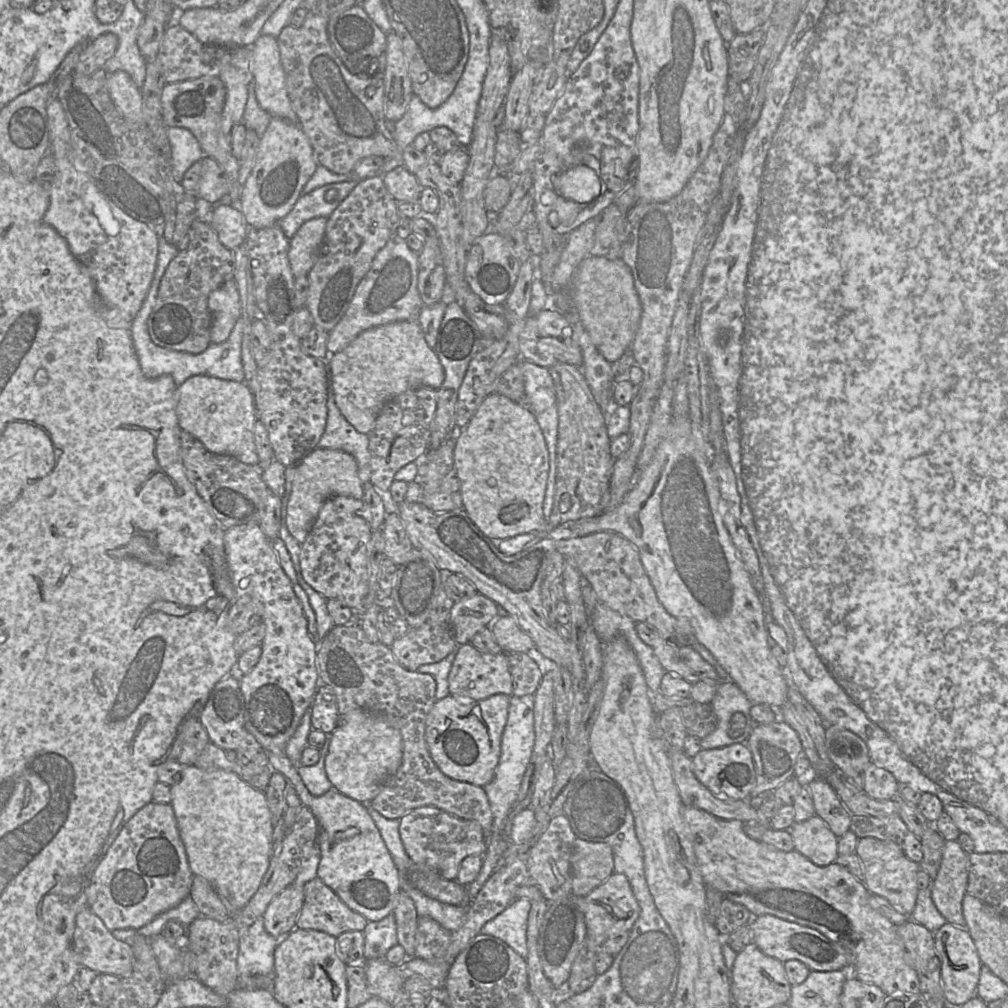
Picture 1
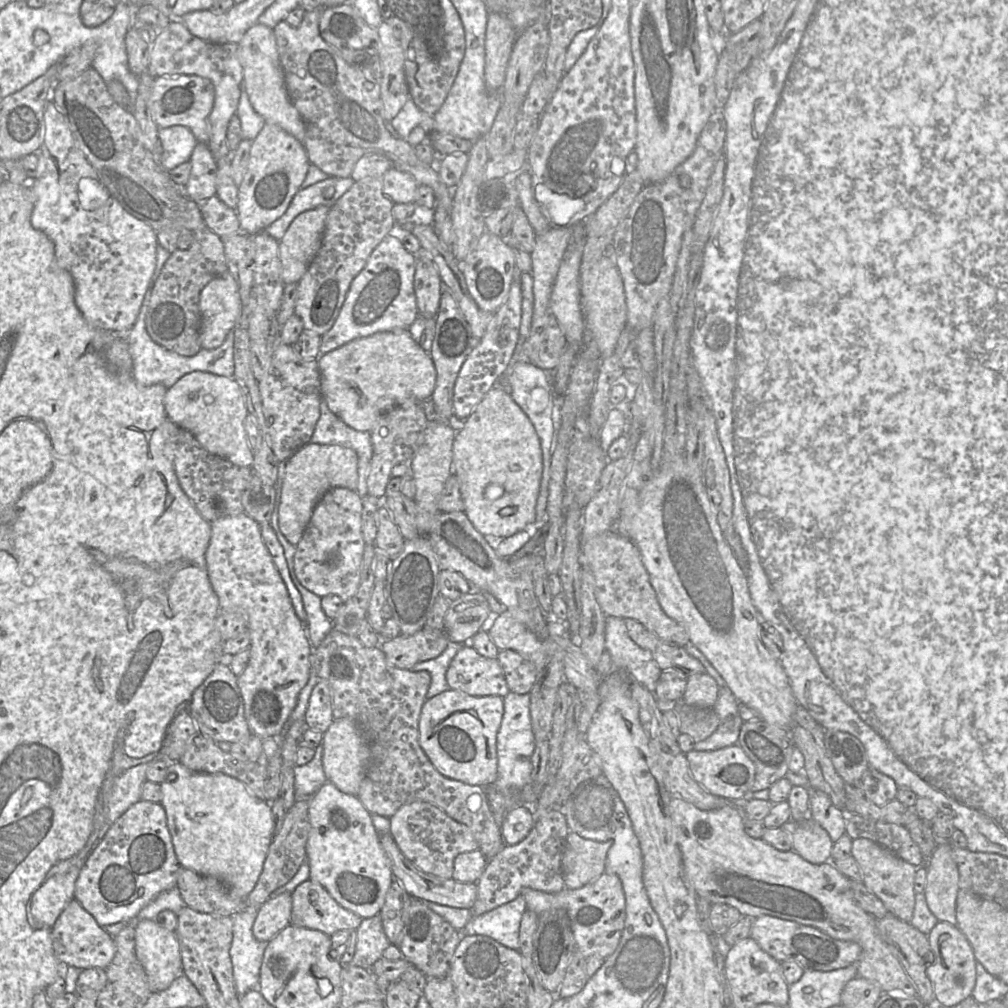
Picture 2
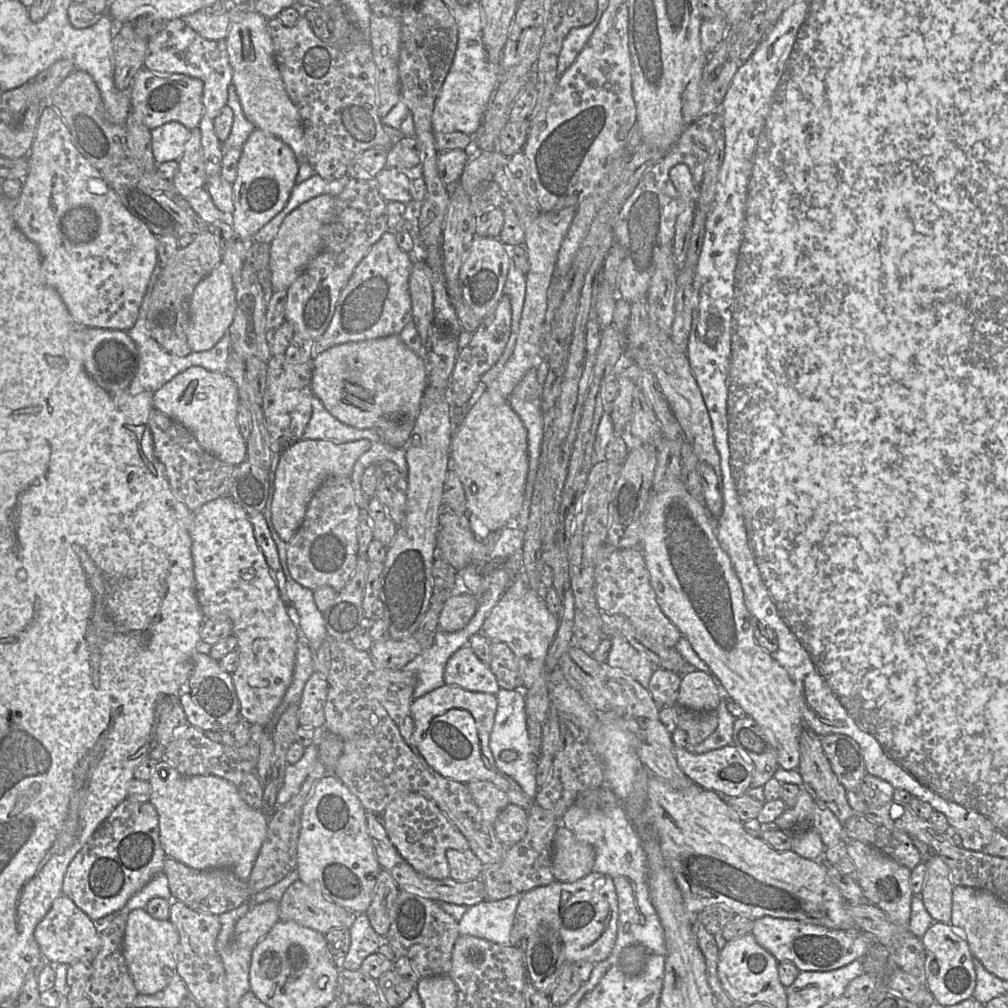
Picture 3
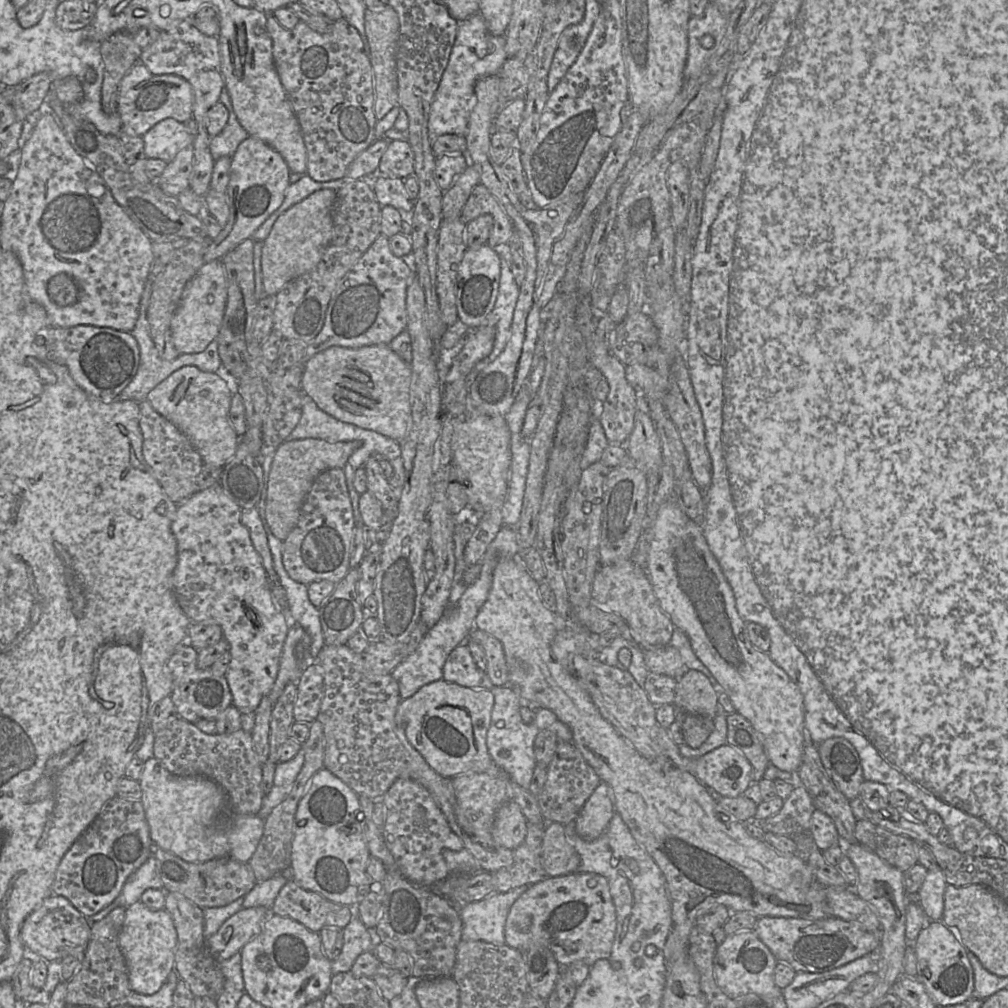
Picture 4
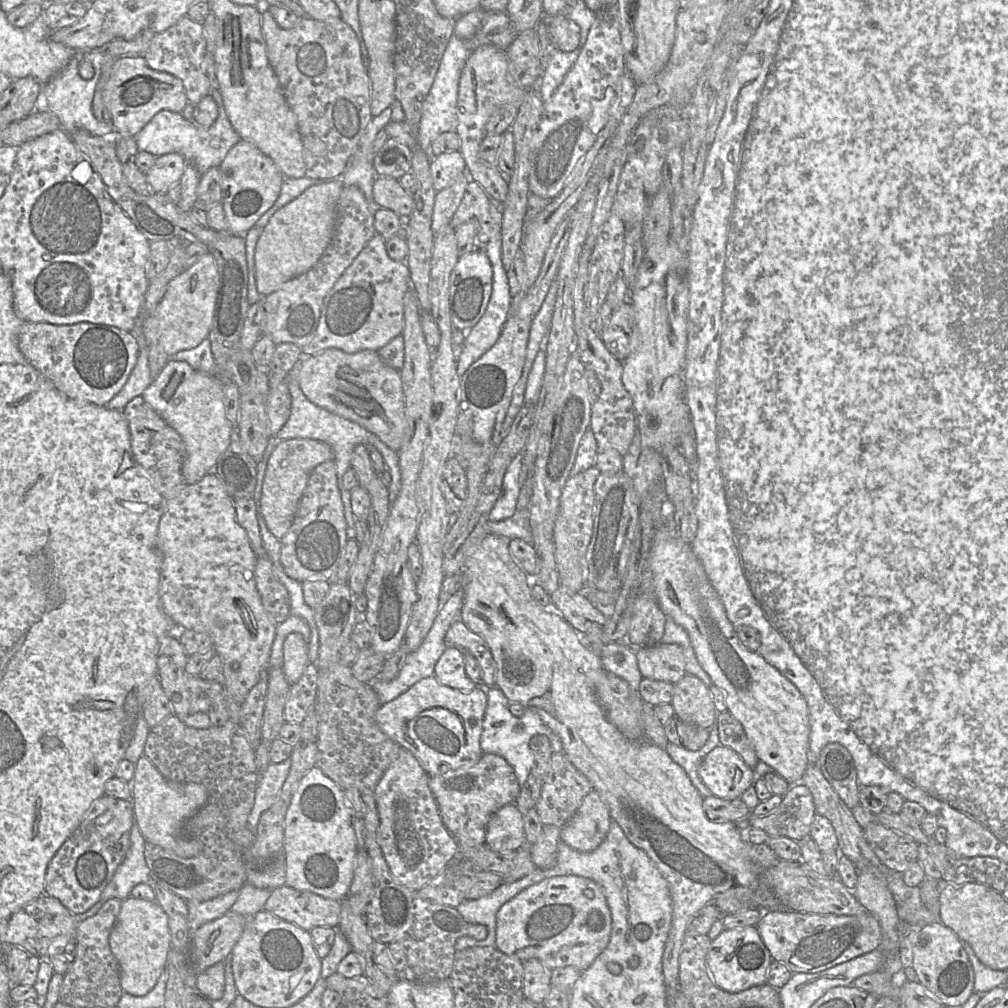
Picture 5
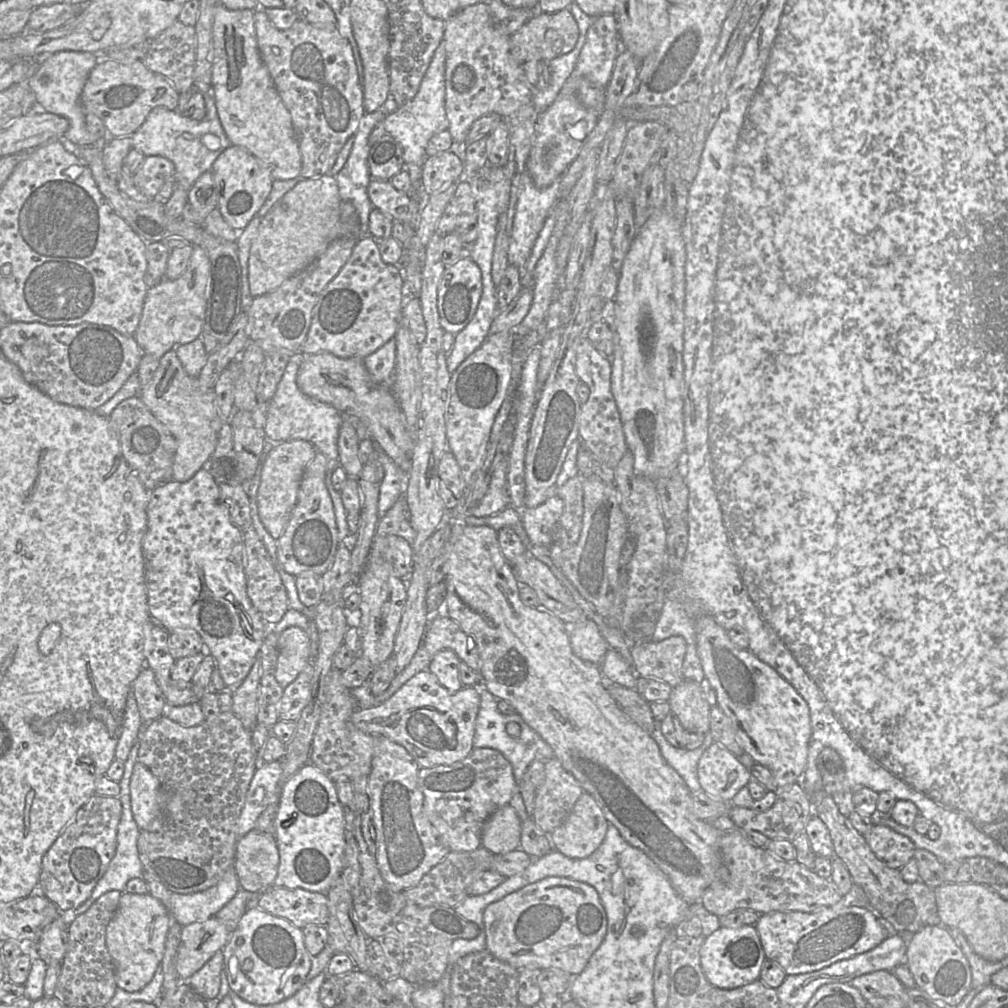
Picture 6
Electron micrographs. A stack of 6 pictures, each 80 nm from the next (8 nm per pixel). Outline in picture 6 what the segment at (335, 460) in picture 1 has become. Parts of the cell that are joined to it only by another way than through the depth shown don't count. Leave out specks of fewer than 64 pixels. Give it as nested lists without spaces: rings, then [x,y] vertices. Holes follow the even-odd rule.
[[[291,440],[275,445],[266,457],[257,489],[259,518],[274,539],[284,533],[298,498],[300,483],[317,449],[305,440]]]

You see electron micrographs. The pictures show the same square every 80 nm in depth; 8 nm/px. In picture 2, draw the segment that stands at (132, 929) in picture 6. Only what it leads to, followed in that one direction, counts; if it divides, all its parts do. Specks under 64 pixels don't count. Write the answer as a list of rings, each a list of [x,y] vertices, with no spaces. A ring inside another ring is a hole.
[[[148,919],[134,921],[135,953],[153,993],[167,989],[182,974],[180,942],[170,931]]]

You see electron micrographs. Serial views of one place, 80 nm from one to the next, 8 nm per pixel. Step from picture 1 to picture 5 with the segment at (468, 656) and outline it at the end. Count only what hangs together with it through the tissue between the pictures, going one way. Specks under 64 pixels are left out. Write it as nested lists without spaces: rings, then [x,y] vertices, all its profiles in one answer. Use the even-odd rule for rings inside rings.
[[[448,647],[435,665],[434,676],[441,684],[462,691],[470,691],[480,687],[478,683],[467,676],[464,659],[462,649]]]

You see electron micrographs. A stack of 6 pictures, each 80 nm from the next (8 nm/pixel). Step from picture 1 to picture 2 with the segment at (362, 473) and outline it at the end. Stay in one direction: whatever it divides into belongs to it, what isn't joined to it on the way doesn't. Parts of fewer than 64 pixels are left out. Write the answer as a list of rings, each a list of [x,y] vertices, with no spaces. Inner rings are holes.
[[[326,402],[320,403],[320,417],[316,423],[311,442],[339,445],[350,448],[358,456],[358,482],[356,493],[363,499],[367,493],[367,478],[373,455],[371,433],[357,431],[346,425],[330,411]]]

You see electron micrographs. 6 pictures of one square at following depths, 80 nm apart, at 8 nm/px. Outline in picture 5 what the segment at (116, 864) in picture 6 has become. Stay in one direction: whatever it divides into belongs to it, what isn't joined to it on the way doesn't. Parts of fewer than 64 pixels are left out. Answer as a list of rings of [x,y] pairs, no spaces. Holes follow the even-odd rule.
[[[136,823],[130,830],[130,846],[122,863],[101,894],[99,901],[111,898],[124,900],[139,883],[151,883],[150,873],[144,857],[145,840]]]

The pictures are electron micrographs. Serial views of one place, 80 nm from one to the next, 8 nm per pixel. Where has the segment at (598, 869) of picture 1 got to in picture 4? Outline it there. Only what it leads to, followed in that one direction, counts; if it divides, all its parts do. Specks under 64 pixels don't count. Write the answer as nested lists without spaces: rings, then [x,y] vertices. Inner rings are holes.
[[[546,822],[542,843],[542,866],[550,877],[578,873],[581,857],[568,842],[564,825]]]

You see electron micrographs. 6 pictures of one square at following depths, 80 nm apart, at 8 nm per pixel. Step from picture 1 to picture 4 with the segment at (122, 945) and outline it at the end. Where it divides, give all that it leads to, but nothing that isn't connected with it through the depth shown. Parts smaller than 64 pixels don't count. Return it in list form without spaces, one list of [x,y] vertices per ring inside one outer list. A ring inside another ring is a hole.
[[[50,895],[24,920],[20,937],[26,949],[47,962],[83,953],[91,934],[91,923],[65,897]]]

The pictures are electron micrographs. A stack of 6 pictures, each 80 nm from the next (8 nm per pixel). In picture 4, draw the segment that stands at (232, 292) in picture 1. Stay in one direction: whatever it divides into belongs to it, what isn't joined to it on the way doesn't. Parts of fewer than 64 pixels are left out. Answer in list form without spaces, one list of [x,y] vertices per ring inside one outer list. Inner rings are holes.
[[[222,260],[204,263],[185,286],[180,303],[171,321],[171,334],[177,351],[199,353],[219,333],[227,302],[227,279]]]

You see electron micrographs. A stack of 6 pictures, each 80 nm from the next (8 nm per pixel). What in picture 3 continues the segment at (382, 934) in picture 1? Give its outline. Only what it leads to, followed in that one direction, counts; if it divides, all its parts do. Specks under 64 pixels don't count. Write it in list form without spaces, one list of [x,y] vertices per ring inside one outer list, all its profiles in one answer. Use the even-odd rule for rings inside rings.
[[[357,914],[349,933],[350,947],[339,968],[359,970],[367,956],[377,953],[383,938],[373,929],[366,914]]]

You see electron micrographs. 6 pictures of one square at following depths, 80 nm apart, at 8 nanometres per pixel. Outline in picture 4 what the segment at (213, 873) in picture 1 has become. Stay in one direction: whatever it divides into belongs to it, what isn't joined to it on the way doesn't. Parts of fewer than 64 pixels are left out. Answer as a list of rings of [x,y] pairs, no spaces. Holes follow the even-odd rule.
[[[152,757],[144,762],[139,784],[154,847],[193,863],[224,857],[249,862],[263,835],[264,819],[230,815],[226,793],[215,781],[204,776],[174,775]]]

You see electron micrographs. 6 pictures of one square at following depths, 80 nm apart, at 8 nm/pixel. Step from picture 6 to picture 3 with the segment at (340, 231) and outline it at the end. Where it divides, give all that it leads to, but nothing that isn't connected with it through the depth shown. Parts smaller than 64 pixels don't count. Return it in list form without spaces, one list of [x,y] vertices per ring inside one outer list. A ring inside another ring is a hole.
[[[322,194],[290,212],[270,245],[269,267],[274,291],[287,288],[301,275],[322,248],[322,229],[329,224],[334,197]]]

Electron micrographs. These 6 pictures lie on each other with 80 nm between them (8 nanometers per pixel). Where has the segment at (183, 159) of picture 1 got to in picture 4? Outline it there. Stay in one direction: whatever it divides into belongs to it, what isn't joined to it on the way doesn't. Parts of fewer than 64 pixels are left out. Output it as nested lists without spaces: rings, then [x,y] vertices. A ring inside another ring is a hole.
[[[174,118],[161,120],[142,137],[147,158],[162,159],[166,162],[173,160],[180,150],[193,141],[185,124]]]

